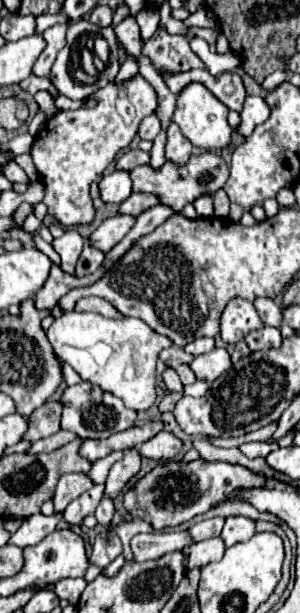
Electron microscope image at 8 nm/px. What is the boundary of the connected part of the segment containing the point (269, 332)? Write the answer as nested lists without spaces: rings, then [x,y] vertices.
[[[263,326],[259,330],[253,330],[245,338],[245,342],[249,344],[249,348],[253,352],[257,352],[257,350],[269,350],[269,348],[279,348],[281,340],[283,338],[281,338],[279,328],[273,328],[273,326]]]

